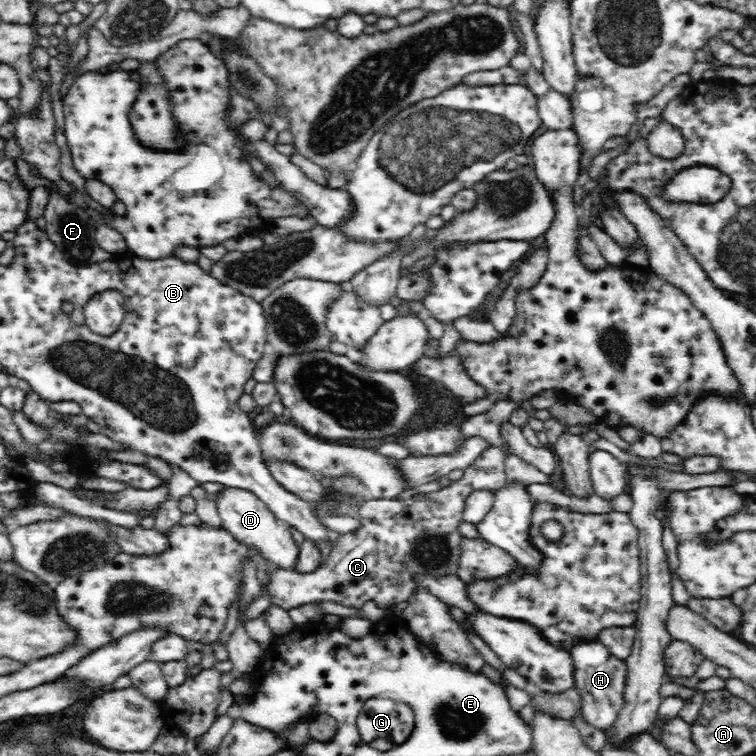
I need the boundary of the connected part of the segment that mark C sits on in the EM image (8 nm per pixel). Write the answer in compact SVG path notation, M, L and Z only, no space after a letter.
M489 443L468 467L463 468L458 480L449 479L445 487L425 494L422 500L407 503L395 499L368 499L358 510L362 528L341 535L324 564L308 574L278 567L268 569L270 581L261 594L268 595L272 604L286 611L322 600L358 610L368 601L387 610L408 601L418 585L411 579L412 573L456 574L462 536L458 524L463 520L464 500L472 489L488 487L498 492L507 484L505 458L500 445Z

